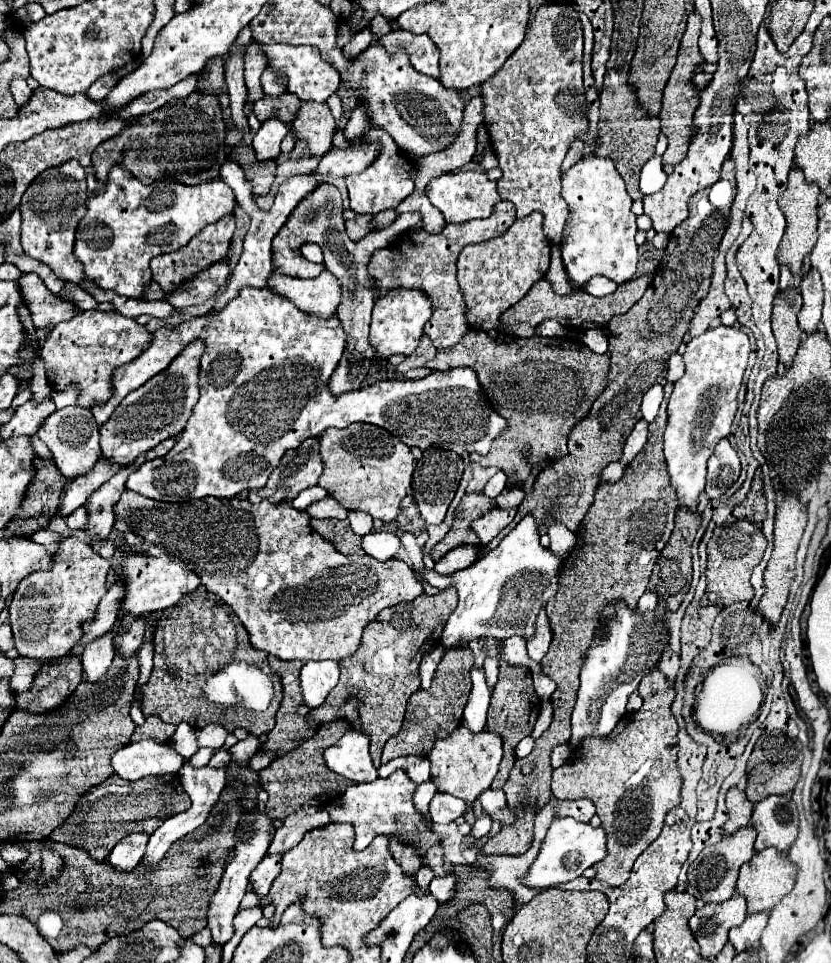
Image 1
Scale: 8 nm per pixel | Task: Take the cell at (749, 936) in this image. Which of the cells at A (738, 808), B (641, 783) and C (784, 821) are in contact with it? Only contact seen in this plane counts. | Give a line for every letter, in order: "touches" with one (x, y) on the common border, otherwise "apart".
A: apart
B: apart
C: apart

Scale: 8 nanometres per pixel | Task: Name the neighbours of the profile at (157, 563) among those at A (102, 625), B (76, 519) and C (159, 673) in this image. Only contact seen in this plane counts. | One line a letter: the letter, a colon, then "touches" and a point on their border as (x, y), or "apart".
A: touches (124, 592)
B: apart
C: touches (179, 600)

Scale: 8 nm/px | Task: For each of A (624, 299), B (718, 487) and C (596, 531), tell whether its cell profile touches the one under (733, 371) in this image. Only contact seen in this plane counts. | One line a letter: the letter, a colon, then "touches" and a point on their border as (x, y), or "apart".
A: apart
B: touches (708, 459)
C: touches (663, 449)

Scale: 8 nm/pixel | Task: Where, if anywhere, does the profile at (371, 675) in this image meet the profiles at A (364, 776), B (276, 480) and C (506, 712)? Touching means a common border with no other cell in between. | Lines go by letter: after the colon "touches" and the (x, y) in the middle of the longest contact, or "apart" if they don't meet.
A: touches (369, 742)
B: apart
C: apart

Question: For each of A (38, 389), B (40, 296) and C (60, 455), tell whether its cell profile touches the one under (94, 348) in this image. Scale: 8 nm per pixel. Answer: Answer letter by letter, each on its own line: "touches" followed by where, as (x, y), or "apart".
A: touches (45, 371)
B: touches (63, 320)
C: touches (83, 407)

